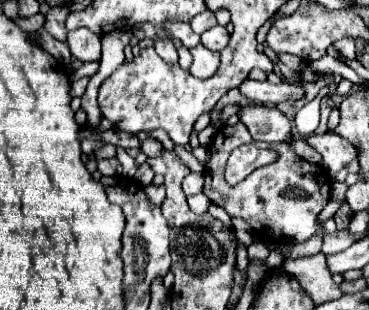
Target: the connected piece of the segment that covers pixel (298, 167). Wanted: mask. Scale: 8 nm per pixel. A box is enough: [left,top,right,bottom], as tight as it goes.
[204,122,330,242]

